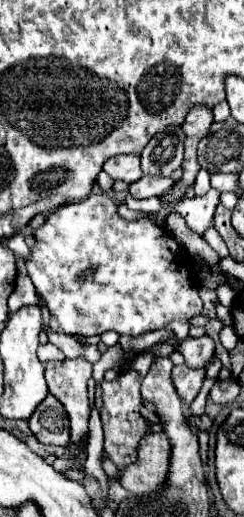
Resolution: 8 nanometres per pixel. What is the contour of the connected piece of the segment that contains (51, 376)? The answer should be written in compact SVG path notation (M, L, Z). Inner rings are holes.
M85 359L49 361L45 367L45 379L49 393L55 395L71 421L71 445L87 437L87 421L91 403L87 397L87 381L91 377L91 363Z

